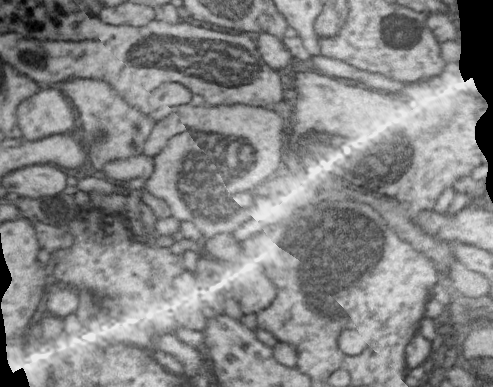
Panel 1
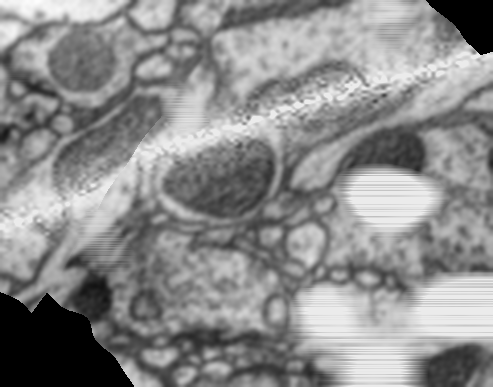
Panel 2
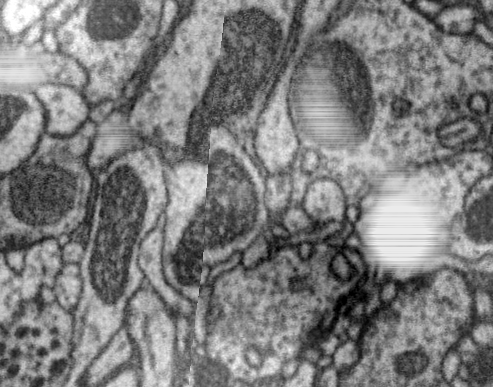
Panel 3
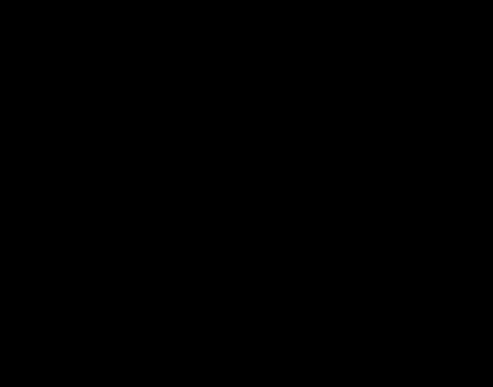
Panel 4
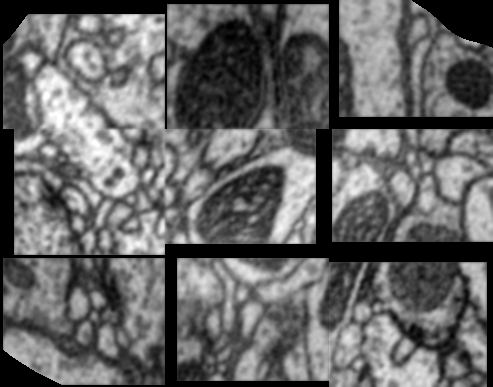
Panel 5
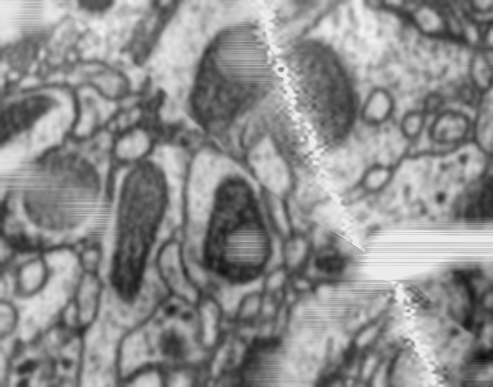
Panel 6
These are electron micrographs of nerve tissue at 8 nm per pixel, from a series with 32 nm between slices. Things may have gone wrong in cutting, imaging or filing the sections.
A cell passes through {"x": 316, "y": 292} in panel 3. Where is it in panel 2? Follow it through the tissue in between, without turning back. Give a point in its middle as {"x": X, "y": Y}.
{"x": 208, "y": 293}

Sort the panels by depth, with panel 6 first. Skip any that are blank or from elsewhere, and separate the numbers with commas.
6, 1, 5, 3, 2

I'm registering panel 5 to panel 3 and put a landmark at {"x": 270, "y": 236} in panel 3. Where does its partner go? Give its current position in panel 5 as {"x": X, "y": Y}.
{"x": 176, "y": 219}

